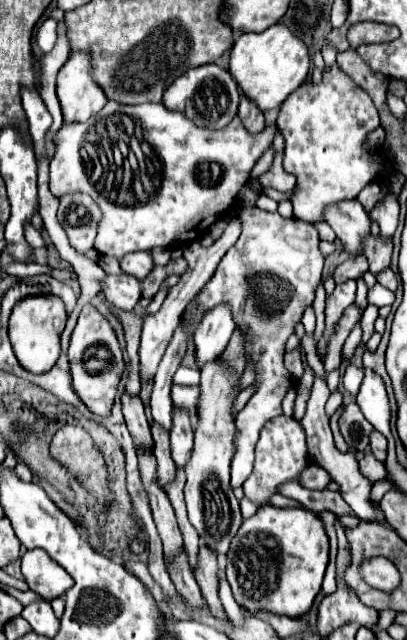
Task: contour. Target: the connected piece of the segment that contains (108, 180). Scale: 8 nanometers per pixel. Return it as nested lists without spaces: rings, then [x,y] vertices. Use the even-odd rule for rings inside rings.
[[[110,100],[88,122],[66,122],[60,128],[56,136],[56,154],[50,162],[50,192],[56,198],[58,192],[82,192],[92,196],[92,200],[100,206],[104,216],[100,220],[94,244],[100,256],[114,256],[120,260],[124,254],[134,250],[150,250],[154,246],[182,246],[190,242],[192,230],[204,232],[228,212],[242,184],[248,180],[250,170],[270,148],[276,132],[276,126],[266,126],[260,134],[248,134],[238,116],[224,130],[204,130],[194,122],[188,122],[188,118],[182,114],[168,110],[162,102],[126,106]],[[88,130],[96,130],[96,186],[88,182],[88,174],[84,174],[84,158],[80,158]]]

